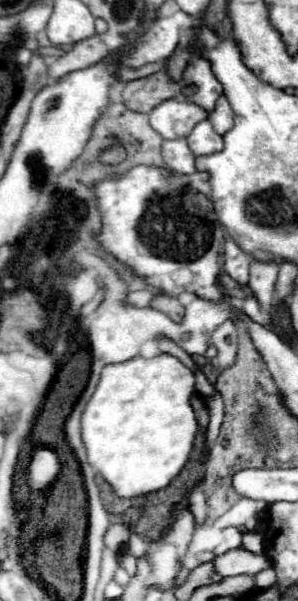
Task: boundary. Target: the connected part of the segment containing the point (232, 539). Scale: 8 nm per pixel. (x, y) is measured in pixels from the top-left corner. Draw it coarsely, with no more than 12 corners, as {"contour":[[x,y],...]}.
{"contour":[[224,528],[214,554],[224,554],[242,544],[238,528]]}

